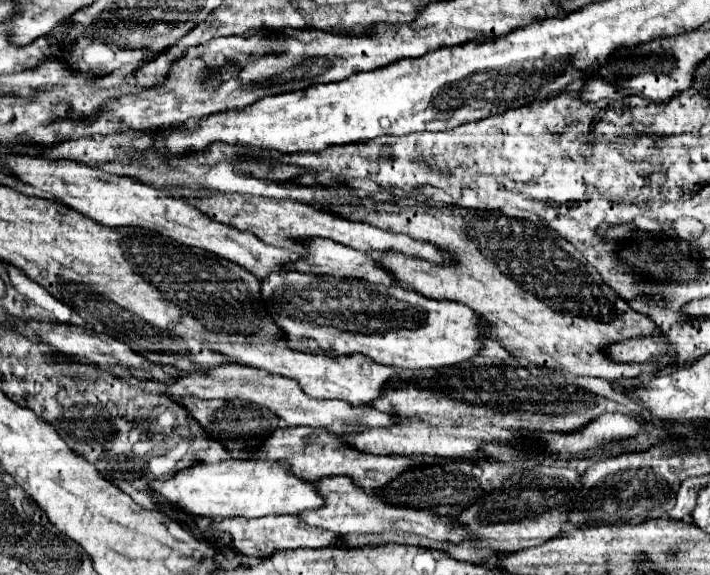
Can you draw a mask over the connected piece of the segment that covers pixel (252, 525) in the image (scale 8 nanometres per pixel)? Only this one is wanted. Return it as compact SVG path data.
M279 515L279 517L259 517L259 519L243 519L243 517L235 517L235 519L223 519L221 523L211 523L211 529L219 529L219 531L227 531L233 535L233 543L235 549L241 555L255 555L255 557L269 557L275 551L287 551L287 549L299 549L299 547L333 547L341 543L341 535L327 531L327 529L319 529L319 527L311 527L305 521L299 519L299 515Z

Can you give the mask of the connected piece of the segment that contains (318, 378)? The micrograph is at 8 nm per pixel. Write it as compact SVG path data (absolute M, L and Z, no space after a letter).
M207 343L213 351L235 359L237 363L259 367L265 371L275 371L283 377L295 379L303 391L315 399L343 399L351 405L367 405L381 397L385 383L395 375L395 369L375 363L365 355L325 355L325 353L303 353L287 345L241 345L241 343Z

